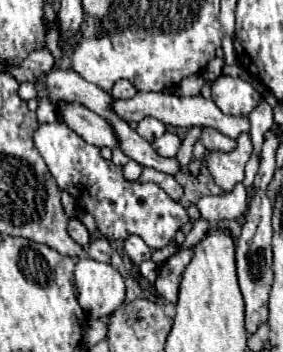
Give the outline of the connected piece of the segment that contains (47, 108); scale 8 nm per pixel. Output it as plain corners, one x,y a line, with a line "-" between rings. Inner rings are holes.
42,98
40,100
36,114
38,114
38,122
40,124
44,124
44,122
56,122
58,120
58,116
54,112
54,104
52,104
50,98

